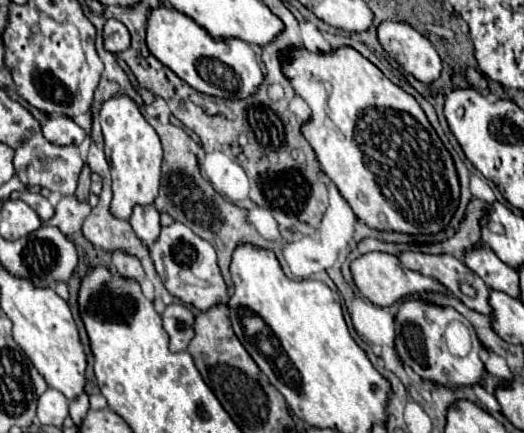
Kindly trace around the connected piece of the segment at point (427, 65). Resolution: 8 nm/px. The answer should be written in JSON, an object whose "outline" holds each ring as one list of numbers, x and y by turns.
{"outline":[[382,22,378,26,378,40,384,50,414,78,432,84,440,78,442,60,434,46,404,22]]}

